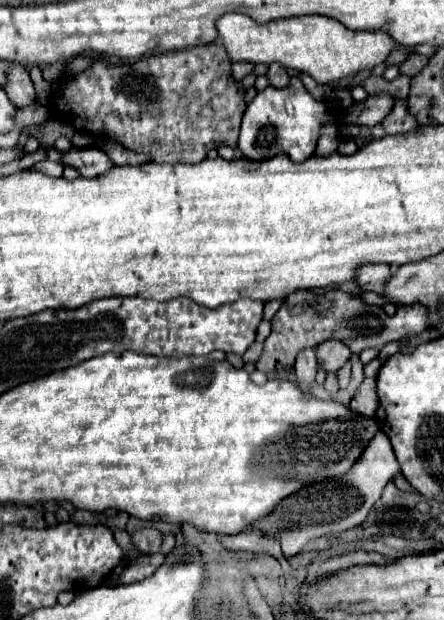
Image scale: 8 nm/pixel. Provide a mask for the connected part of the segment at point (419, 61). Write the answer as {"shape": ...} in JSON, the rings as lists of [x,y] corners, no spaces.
{"shape":[[[412,53],[402,65],[400,65],[400,75],[406,75],[406,77],[414,77],[424,65],[428,63],[428,57],[426,55],[418,55],[418,53]]]}

